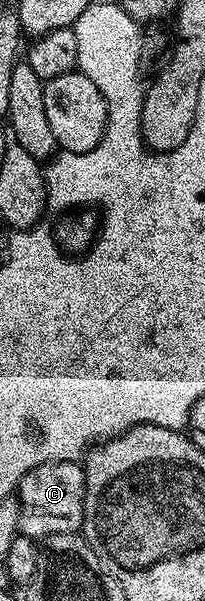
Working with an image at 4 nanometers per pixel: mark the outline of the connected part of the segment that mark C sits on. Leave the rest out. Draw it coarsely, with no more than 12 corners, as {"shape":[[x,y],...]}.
{"shape":[[49,461],[16,490],[18,533],[78,533],[86,471]]}

